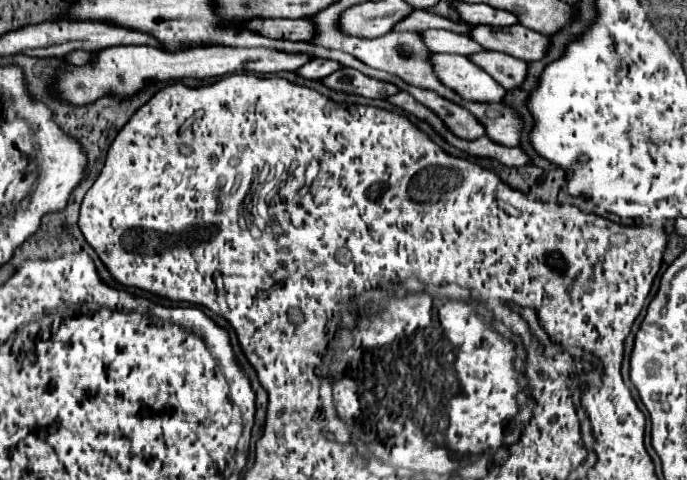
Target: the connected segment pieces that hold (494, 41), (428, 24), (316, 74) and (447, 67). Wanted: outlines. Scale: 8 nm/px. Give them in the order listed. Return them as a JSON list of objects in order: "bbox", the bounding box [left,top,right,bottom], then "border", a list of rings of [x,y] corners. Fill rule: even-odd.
[{"bbox":[470,23,548,61],"border":[[[516,23],[510,27],[474,25],[470,37],[488,51],[500,51],[522,61],[538,61],[548,49],[548,37],[540,35],[524,25]]]},{"bbox":[394,11,470,35],"border":[[[412,11],[406,19],[402,19],[402,23],[398,23],[398,27],[394,27],[394,31],[424,31],[424,29],[450,29],[462,35],[468,35],[470,25],[468,23],[454,23],[450,19],[444,19],[440,15],[432,15],[428,11]]]},{"bbox":[296,59,340,79],"border":[[[310,59],[310,63],[302,65],[300,69],[296,69],[298,77],[304,79],[324,79],[326,75],[338,71],[340,65],[336,61],[328,61],[328,59]]]},{"bbox":[430,53,506,103],"border":[[[430,53],[430,63],[440,83],[458,91],[462,99],[470,99],[476,103],[498,103],[506,89],[498,85],[484,69],[474,65],[464,55],[446,55],[446,53]]]}]

